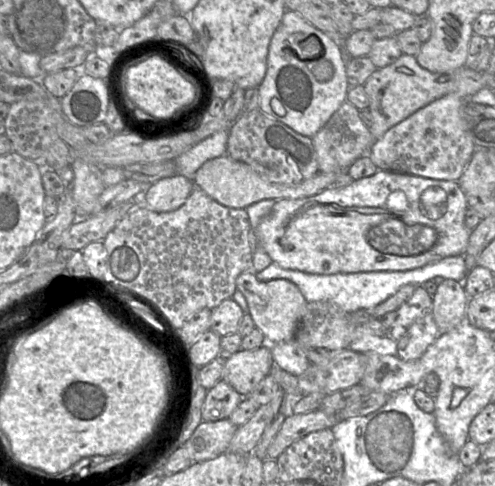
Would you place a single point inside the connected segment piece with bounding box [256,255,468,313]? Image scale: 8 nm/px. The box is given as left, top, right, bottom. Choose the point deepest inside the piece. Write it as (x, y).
(351, 292)

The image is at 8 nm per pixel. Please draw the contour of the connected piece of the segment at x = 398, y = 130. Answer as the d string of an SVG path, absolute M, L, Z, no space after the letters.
M447 94L417 110L405 120L390 128L382 138L374 141L367 154L379 168L438 180L458 181L476 150L467 124L462 118L462 105L469 98Z

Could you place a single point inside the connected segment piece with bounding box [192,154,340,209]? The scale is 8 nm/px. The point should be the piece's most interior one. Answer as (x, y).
(232, 183)

